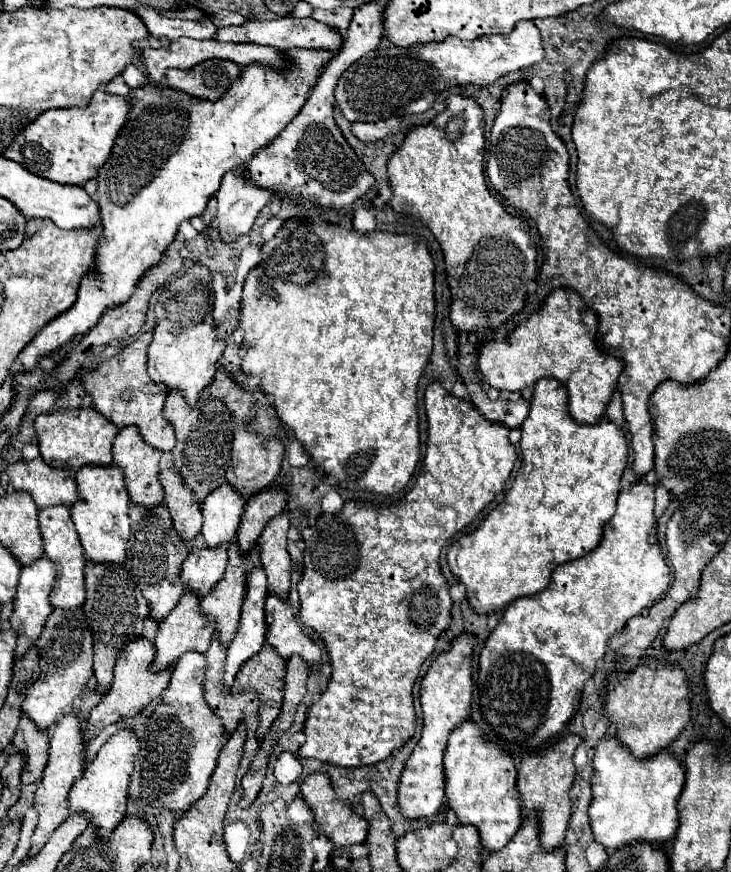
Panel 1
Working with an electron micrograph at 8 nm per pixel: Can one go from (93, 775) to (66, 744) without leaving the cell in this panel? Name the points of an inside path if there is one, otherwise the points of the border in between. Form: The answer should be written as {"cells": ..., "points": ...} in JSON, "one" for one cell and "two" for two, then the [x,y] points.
{"cells":"two","points":[[70,814],[68,808],[68,794],[70,793],[71,787],[75,784],[75,781],[78,781],[83,776],[84,766],[86,766],[86,764]]}

